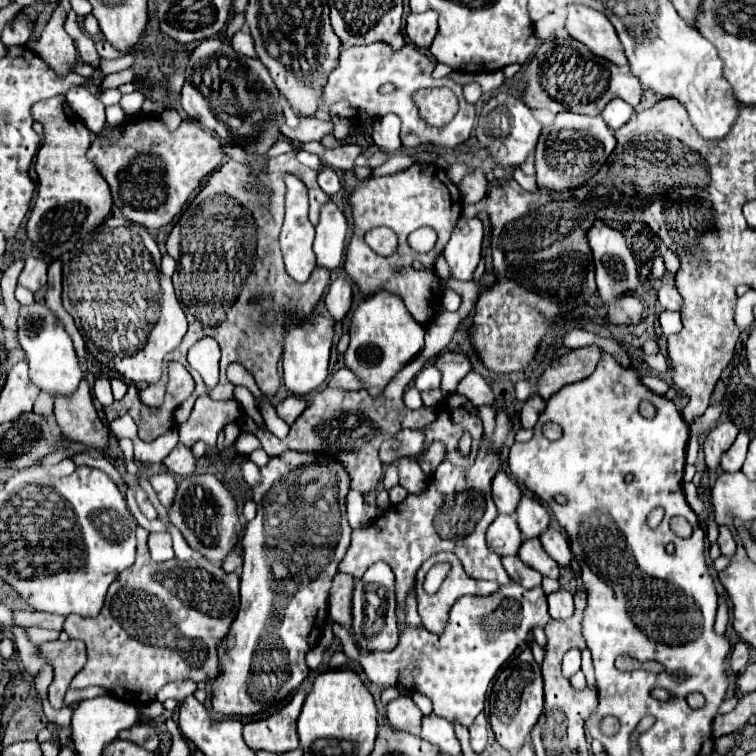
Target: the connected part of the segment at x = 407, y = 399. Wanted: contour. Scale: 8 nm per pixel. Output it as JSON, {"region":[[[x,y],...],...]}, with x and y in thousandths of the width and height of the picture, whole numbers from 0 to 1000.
{"region":[[[546,511],[536,519],[533,532],[536,532],[536,537],[538,537],[538,540],[557,540],[557,537],[560,537],[560,532],[557,532],[557,521],[554,521]]]}

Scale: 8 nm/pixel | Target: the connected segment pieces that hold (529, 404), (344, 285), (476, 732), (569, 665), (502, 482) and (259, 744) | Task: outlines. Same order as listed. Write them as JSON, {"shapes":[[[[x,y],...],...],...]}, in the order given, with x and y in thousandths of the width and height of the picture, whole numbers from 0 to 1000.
{"shapes":[[[[702,524],[694,532],[692,542],[689,542],[689,561],[692,561],[692,566],[705,566],[710,561],[713,548],[718,545],[718,540],[721,540],[721,532],[716,529],[716,524]]],[[[446,365],[446,368],[438,373],[435,386],[433,386],[433,392],[430,392],[430,402],[433,402],[433,410],[435,410],[438,421],[451,423],[451,421],[462,413],[464,399],[467,399],[464,373],[462,373],[456,365]]],[[[634,944],[628,950],[628,955],[620,963],[620,968],[623,968],[623,989],[628,995],[639,995],[642,987],[644,987],[644,968],[647,968],[644,966],[644,950],[642,950],[642,944]]],[[[755,857],[747,862],[745,868],[745,892],[753,897],[755,892],[761,892],[763,886],[769,886],[769,860]]],[[[660,622],[657,630],[652,632],[652,661],[657,667],[657,675],[668,680],[679,680],[687,659],[689,659],[687,640],[679,632],[673,632],[671,624]]],[[[393,913],[385,929],[374,934],[374,939],[364,942],[356,950],[327,955],[321,960],[321,979],[332,992],[358,992],[364,997],[374,997],[390,992],[393,984],[393,963],[390,955],[396,950],[398,934],[403,929],[403,913]]]]}

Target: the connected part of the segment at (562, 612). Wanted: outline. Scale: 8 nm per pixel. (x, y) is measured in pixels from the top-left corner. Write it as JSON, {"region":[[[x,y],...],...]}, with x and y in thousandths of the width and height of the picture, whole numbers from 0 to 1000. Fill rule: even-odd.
{"region":[[[737,780],[724,788],[726,791],[726,812],[729,817],[753,817],[758,812],[758,786],[750,780]]]}

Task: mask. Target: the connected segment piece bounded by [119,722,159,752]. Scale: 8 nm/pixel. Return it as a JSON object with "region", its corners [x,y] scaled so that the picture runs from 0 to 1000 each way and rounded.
{"region":[[[190,955],[189,960],[184,960],[184,963],[181,963],[181,958],[179,958],[176,963],[157,968],[157,974],[160,974],[160,976],[165,976],[165,979],[173,979],[173,981],[179,979],[181,984],[187,984],[189,989],[198,995],[204,995],[210,989],[210,976],[208,970],[202,962]]]}

